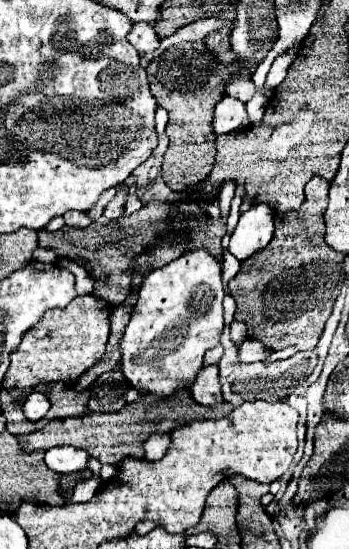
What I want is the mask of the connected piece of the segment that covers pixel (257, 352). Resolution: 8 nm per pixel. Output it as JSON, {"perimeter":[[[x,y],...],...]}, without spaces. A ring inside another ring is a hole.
{"perimeter":[[[245,340],[239,348],[239,360],[241,362],[257,362],[269,358],[271,350],[265,348],[259,340]]]}

